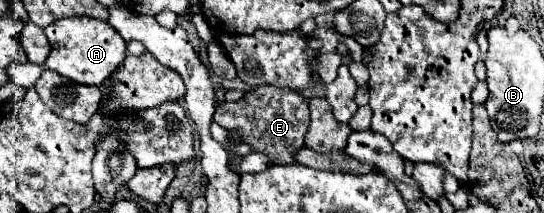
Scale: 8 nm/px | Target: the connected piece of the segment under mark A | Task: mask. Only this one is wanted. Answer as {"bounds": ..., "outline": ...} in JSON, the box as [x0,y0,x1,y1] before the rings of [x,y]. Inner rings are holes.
{"bounds":[44,17,126,87],"outline":[[[70,17],[62,21],[54,21],[54,25],[48,25],[44,29],[52,51],[44,63],[46,69],[56,71],[58,75],[72,79],[82,85],[96,85],[102,87],[102,83],[116,71],[116,67],[126,57],[126,43],[116,33],[112,25],[100,19],[92,17]]]}

